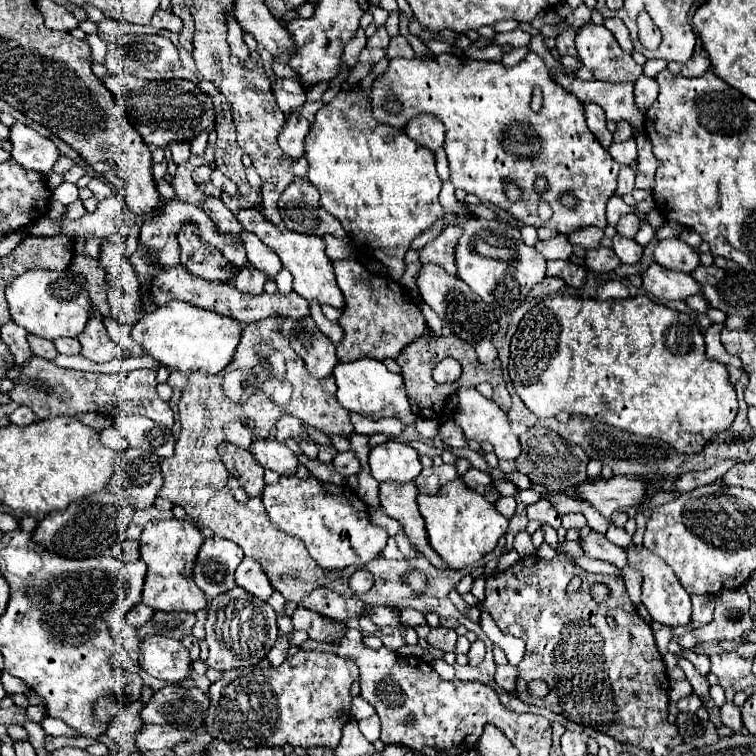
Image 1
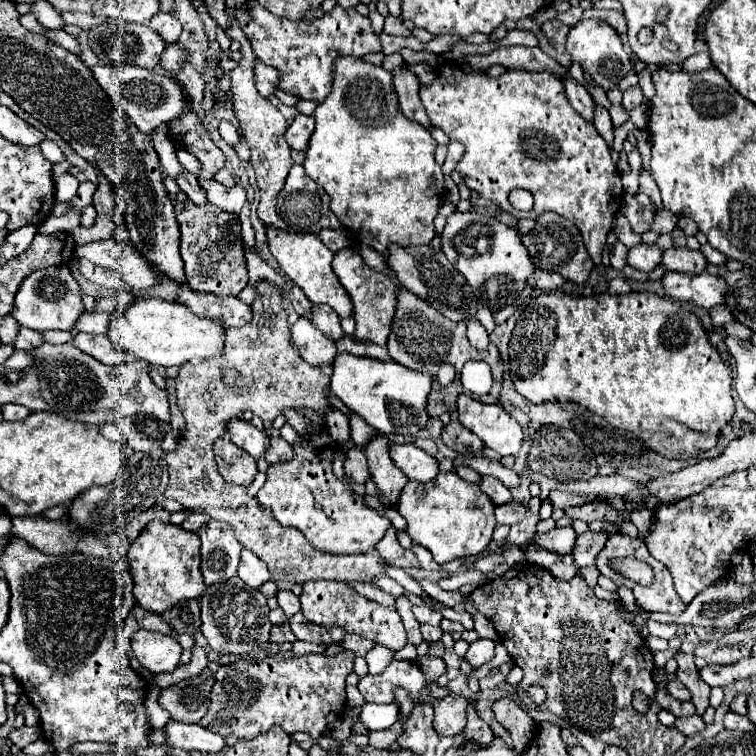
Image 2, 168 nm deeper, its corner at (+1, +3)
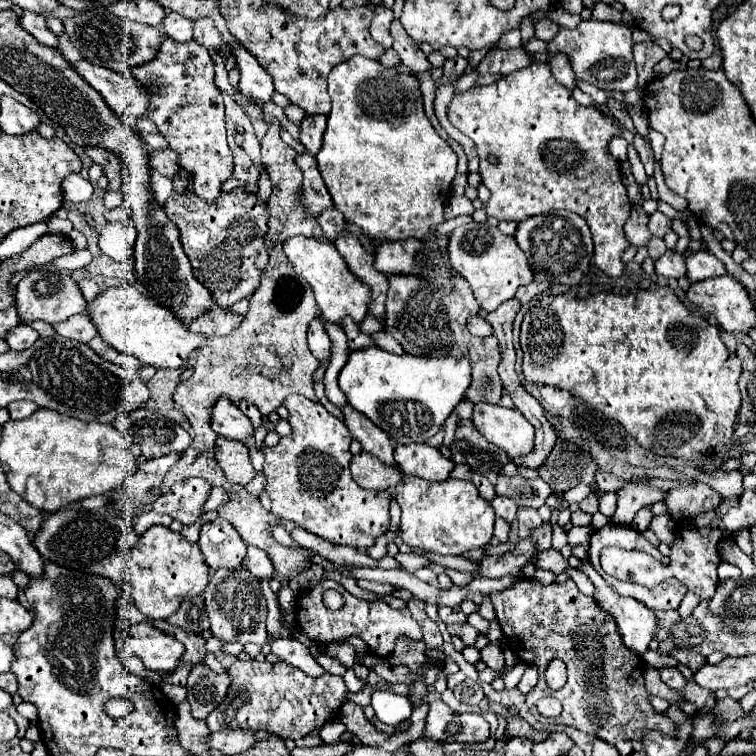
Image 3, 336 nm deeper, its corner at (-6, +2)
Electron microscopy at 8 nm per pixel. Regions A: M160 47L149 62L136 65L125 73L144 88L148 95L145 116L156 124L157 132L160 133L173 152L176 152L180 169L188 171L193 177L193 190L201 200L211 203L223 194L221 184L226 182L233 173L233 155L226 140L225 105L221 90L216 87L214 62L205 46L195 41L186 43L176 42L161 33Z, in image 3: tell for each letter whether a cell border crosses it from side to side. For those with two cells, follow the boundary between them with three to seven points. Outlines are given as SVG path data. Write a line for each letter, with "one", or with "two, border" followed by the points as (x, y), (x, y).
A: one

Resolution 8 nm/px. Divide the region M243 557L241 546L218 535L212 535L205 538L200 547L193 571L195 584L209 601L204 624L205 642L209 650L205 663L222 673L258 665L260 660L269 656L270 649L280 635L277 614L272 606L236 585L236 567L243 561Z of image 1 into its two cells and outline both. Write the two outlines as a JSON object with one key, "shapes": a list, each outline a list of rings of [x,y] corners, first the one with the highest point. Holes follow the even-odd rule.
{"shapes":[[[[218,535],[205,538],[196,557],[193,577],[208,601],[236,587],[236,567],[243,557],[238,544]]],[[[241,586],[219,594],[207,607],[204,624],[205,642],[209,654],[205,663],[219,672],[258,665],[269,656],[280,633],[277,628],[277,614],[267,601],[256,598]]]]}

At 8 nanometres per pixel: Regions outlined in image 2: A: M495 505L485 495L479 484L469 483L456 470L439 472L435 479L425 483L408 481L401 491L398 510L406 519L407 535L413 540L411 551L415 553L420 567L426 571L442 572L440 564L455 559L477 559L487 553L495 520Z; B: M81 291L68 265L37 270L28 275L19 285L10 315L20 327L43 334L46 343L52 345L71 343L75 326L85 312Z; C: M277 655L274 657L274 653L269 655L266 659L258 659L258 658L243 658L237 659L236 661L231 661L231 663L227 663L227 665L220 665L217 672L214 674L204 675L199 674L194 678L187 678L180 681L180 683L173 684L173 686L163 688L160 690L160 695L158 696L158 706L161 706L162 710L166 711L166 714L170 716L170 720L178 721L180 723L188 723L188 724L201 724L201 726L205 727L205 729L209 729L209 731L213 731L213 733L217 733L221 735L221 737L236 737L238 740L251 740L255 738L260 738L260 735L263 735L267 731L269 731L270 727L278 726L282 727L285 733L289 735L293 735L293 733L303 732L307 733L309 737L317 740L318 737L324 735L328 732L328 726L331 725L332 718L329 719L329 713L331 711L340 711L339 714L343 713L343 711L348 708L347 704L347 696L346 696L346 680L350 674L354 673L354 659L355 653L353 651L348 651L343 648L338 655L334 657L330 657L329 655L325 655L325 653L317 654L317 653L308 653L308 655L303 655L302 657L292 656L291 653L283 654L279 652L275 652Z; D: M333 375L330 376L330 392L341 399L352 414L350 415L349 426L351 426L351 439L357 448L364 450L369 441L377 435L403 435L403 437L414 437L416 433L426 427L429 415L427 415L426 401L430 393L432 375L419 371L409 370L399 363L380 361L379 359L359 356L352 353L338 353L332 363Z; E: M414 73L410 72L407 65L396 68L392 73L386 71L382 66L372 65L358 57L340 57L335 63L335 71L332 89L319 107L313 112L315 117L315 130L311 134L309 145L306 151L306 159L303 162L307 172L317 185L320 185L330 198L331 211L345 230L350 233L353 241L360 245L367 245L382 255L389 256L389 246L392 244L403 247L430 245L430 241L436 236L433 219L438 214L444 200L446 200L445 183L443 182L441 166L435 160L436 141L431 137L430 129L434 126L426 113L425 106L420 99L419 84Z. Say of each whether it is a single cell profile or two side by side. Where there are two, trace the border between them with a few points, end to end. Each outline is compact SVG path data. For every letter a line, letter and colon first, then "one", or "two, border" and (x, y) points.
A: two, border (413, 542), (421, 544), (439, 564)
B: two, border (73, 332), (64, 329), (49, 329), (43, 334)
C: two, border (214, 674), (214, 682), (210, 688), (208, 708), (201, 717), (200, 723)
D: two, border (352, 413), (358, 414), (381, 434)
E: two, border (392, 73), (392, 80), (401, 113), (406, 118), (418, 122), (428, 130)

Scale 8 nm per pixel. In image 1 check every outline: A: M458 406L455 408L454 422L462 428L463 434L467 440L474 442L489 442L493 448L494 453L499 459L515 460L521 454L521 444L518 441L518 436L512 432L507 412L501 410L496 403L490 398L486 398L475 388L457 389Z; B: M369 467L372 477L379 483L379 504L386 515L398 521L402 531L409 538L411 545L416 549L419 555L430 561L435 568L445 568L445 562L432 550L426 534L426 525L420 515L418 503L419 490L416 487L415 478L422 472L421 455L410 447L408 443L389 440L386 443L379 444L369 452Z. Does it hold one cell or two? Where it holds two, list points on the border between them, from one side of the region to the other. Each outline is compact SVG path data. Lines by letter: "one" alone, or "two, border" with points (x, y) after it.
A: one
B: two, border (414, 481), (399, 482), (387, 480), (378, 482)

